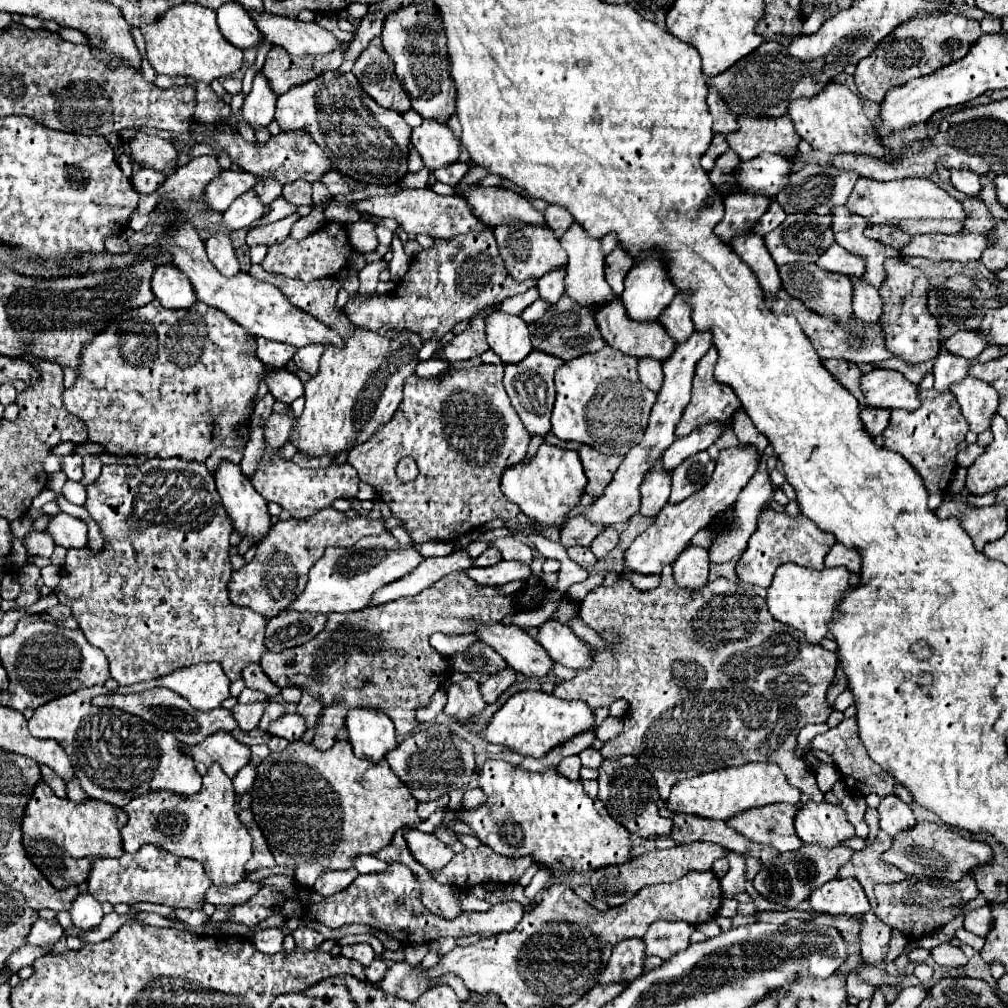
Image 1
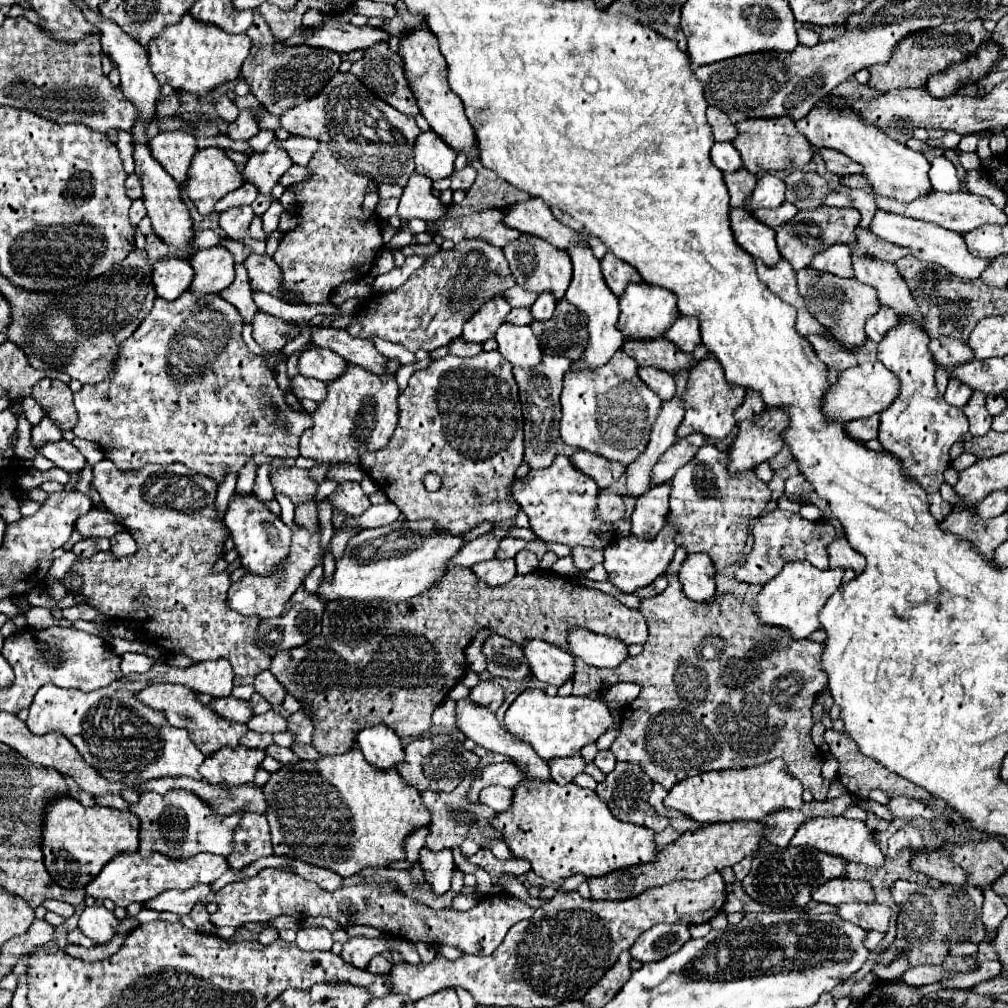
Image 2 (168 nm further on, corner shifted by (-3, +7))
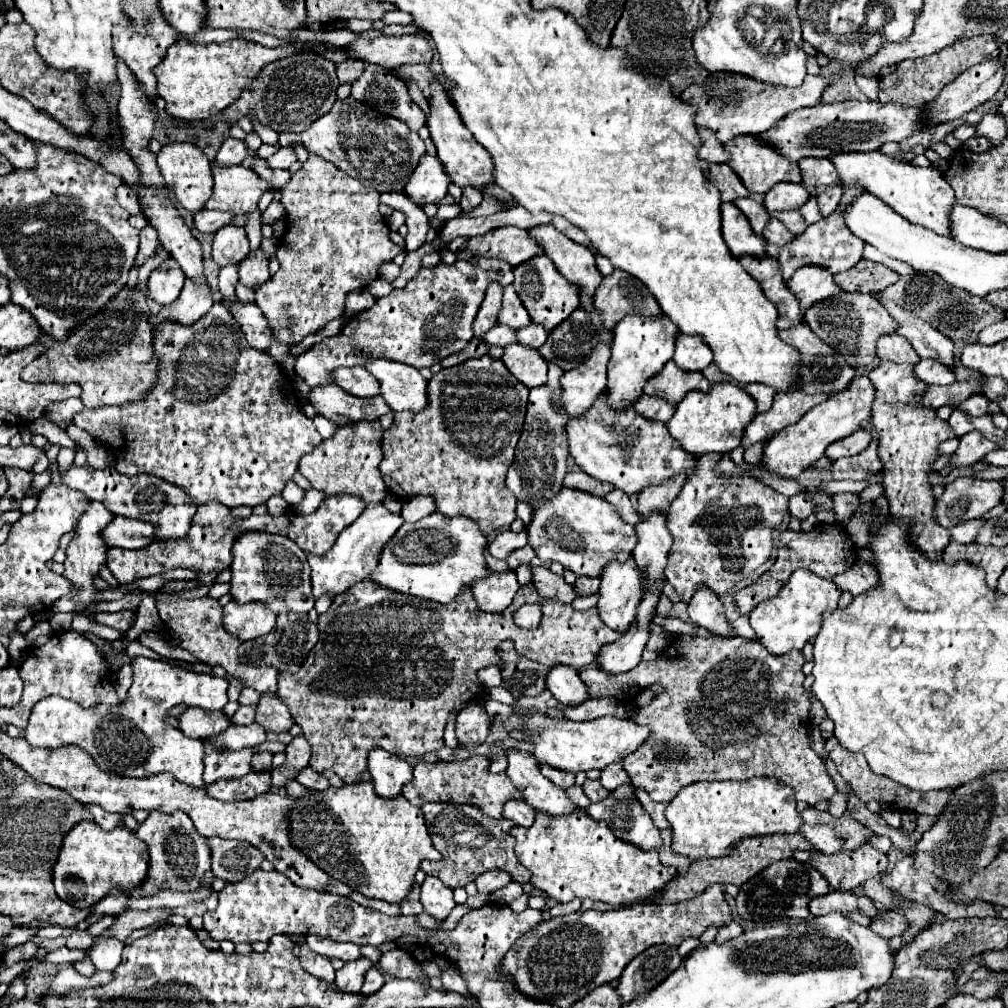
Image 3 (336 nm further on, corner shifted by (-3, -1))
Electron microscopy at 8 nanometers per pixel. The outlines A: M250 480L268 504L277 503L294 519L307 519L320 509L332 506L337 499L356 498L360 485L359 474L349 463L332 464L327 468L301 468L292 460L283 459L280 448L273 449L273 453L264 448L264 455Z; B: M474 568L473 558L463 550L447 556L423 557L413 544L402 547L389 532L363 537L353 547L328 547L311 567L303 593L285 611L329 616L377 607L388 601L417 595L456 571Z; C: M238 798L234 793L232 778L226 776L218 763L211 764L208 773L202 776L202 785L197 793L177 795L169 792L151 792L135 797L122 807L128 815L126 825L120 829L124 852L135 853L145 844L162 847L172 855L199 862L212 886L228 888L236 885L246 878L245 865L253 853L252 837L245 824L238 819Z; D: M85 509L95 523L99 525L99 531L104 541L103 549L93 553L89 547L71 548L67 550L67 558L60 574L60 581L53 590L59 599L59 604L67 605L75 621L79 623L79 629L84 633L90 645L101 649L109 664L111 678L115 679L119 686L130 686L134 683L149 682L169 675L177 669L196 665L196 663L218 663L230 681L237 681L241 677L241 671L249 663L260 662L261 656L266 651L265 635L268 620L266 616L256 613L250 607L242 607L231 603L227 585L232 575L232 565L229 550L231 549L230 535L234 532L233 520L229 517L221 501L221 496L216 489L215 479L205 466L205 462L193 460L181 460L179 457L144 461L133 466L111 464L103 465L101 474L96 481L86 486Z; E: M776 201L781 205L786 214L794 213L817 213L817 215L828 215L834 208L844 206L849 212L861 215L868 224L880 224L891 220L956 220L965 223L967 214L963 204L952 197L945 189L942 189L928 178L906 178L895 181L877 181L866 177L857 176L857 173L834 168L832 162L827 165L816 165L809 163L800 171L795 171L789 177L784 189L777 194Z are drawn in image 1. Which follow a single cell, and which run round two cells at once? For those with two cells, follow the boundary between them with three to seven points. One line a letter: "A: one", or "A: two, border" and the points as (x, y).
A: one
B: two, border (423, 557), (411, 571), (380, 586), (371, 595), (367, 603), (368, 606)
C: one
D: one
E: two, border (859, 176), (854, 182), (844, 206)

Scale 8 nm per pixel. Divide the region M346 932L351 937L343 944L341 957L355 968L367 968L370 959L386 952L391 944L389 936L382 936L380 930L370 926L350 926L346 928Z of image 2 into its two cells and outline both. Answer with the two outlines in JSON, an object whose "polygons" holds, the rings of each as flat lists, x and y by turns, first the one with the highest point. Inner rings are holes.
{"polygons":[[[356,925,356,926,347,927,346,932,351,937,364,936,370,939,378,939,382,936,382,933,380,933,380,930,377,930,376,928,371,928,370,926,365,926,365,925]],[[364,936,350,937,350,940,343,944,341,957,350,966,365,969,370,959,386,952,390,944,389,936,381,936,378,939,370,939]]]}

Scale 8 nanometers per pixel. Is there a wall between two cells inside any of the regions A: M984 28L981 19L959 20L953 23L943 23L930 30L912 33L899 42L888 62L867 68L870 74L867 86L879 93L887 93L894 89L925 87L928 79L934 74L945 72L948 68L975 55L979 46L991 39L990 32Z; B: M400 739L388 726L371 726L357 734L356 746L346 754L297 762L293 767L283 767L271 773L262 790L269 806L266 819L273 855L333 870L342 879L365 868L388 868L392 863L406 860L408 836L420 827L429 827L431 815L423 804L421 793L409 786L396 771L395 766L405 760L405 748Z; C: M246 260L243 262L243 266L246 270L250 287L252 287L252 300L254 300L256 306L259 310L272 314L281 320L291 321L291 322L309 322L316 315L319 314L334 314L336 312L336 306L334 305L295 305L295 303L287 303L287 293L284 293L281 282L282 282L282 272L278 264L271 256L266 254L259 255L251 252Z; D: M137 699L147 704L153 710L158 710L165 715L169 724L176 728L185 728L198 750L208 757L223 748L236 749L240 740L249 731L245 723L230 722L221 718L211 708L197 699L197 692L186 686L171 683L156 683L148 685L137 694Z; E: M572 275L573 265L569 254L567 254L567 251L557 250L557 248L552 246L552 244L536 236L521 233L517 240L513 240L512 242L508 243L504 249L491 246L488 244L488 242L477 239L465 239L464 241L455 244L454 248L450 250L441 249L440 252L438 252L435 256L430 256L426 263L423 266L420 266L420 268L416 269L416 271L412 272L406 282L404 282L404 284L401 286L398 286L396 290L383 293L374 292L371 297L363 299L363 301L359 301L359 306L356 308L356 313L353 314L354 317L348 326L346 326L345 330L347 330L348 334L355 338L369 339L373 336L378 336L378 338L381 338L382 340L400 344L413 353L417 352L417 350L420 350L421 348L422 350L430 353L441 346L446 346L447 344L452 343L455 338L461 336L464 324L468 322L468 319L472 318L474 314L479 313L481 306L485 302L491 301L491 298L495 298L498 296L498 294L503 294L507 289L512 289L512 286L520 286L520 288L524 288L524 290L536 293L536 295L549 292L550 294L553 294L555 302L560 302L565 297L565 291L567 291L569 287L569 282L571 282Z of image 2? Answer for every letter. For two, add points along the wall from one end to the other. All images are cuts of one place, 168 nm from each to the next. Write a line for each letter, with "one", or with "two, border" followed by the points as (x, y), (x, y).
A: one
B: two, border (356, 745), (363, 757), (375, 769), (394, 767)
C: two, border (253, 291), (261, 290), (285, 299)
D: one
E: two, border (503, 249), (508, 268), (516, 284)

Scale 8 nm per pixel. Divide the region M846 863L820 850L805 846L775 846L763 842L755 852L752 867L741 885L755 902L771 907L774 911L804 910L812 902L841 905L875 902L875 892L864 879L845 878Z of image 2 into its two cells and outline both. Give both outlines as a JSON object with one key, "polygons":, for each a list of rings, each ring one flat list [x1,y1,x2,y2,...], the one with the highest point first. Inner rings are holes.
{"polygons":[[[763,842,753,855,752,867,741,885,752,900,771,907,774,911,804,910,812,904,812,892,816,888,828,880,845,877,846,863,837,856,809,847,780,847]],[[845,877,828,880,812,892,813,902,830,905,875,902,875,892,864,879]]]}

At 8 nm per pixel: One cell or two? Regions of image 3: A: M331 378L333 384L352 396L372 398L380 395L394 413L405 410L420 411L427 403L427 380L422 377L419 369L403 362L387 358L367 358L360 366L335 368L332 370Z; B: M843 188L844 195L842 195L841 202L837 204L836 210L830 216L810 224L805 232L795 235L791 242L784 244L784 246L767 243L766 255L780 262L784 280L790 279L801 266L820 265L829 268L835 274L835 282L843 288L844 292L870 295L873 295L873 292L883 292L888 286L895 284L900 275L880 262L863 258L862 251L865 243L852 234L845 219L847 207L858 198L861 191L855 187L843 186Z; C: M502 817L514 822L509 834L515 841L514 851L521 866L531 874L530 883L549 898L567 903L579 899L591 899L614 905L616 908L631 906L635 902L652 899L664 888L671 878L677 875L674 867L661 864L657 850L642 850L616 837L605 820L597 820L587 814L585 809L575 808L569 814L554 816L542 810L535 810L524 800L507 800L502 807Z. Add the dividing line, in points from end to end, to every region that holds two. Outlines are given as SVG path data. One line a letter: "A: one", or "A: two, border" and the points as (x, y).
A: two, border (360, 365), (376, 381), (379, 386), (379, 394)
B: two, border (862, 258), (854, 265), (835, 274)
C: two, border (535, 811), (533, 822), (530, 825), (515, 825)

